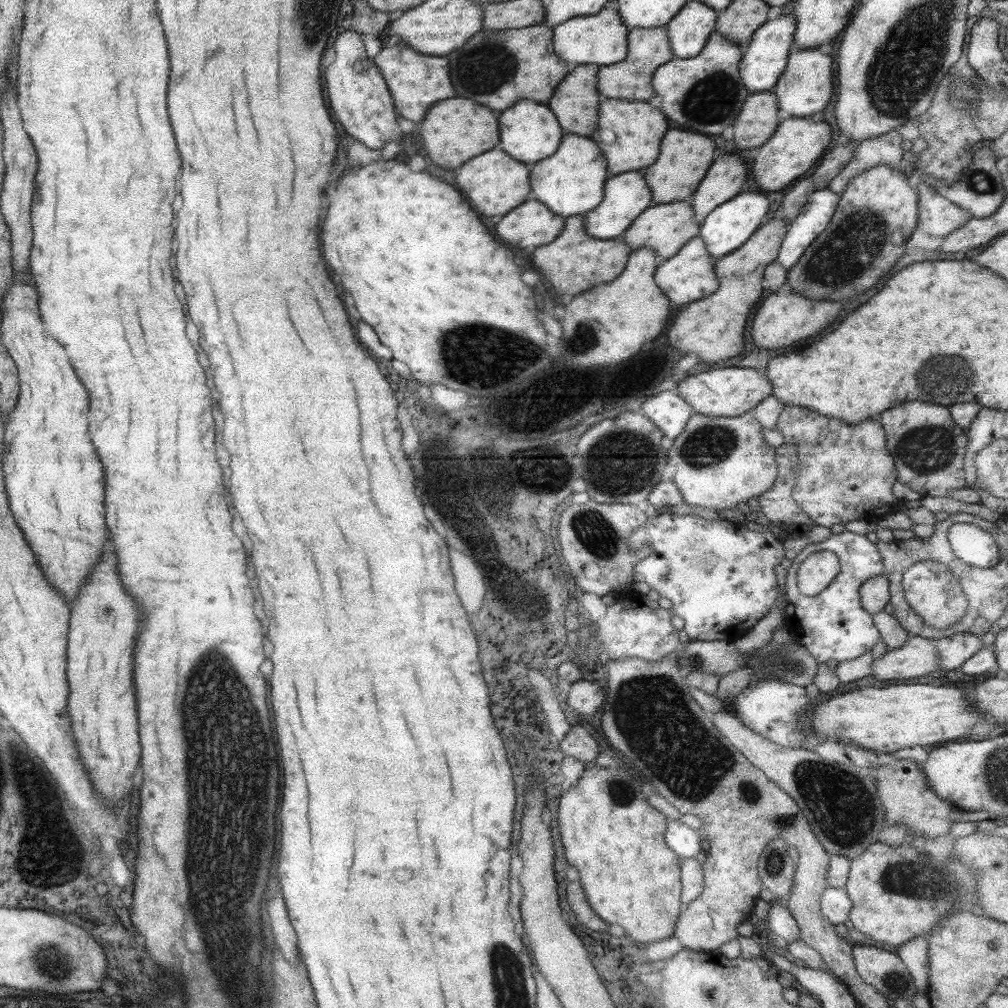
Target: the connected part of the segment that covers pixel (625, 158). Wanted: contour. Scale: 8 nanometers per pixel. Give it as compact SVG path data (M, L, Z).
M602 97L600 124L598 124L598 132L594 132L592 138L602 148L608 160L609 178L628 170L640 170L644 166L654 164L654 160L660 154L662 136L668 132L668 128L670 128L668 118L659 108L652 107L648 101L614 100L614 98Z

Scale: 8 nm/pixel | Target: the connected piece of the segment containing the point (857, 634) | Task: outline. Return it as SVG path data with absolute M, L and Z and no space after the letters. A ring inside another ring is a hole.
M848 531L840 534L832 533L822 542L807 545L788 566L785 587L787 592L785 624L794 639L804 645L819 664L826 663L828 660L836 660L838 663L854 660L878 644L881 634L876 628L873 615L864 610L859 591L866 580L883 574L884 564L876 544L868 540L866 535ZM819 551L836 553L839 558L839 573L826 590L822 590L816 596L806 596L798 589L796 572L801 562Z

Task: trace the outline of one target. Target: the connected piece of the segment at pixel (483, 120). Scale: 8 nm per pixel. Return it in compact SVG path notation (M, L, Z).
M450 98L442 100L432 106L422 122L422 138L426 144L428 156L444 166L444 168L458 168L466 160L492 150L500 142L500 128L498 118L494 112L470 98Z

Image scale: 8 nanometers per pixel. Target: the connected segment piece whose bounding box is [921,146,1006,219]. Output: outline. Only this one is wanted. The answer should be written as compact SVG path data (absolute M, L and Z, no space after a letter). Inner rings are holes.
M983 146L981 149L974 151L974 154L970 166L966 168L962 177L954 185L947 186L944 181L925 173L921 175L921 183L926 184L930 189L934 189L935 192L941 194L950 202L969 210L974 218L980 219L994 214L1002 206L1003 200L1006 198L1006 190L993 150L990 147Z

